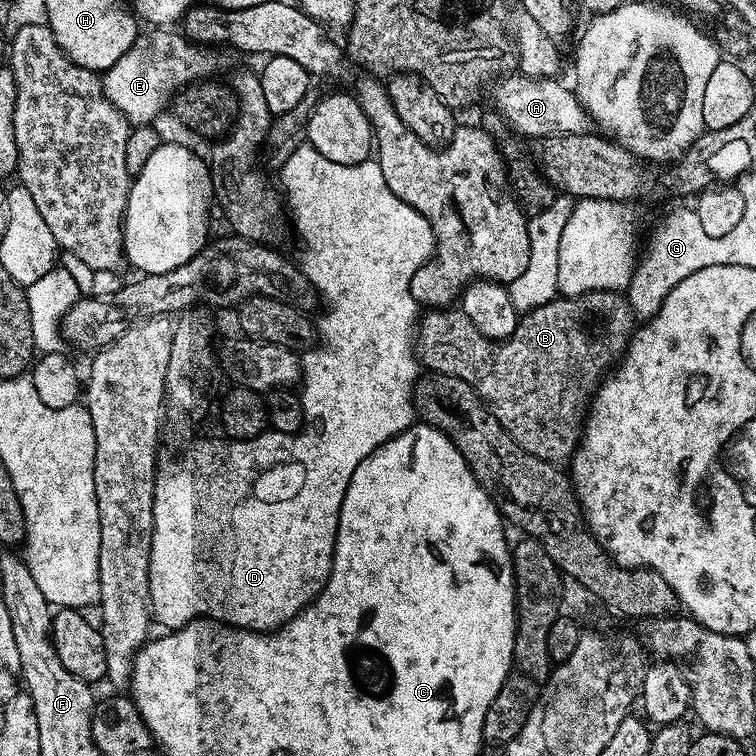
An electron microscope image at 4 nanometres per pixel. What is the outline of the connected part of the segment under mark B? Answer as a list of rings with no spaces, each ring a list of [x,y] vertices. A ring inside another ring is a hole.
[[[587,292],[581,296],[569,296],[567,298],[555,298],[545,305],[538,306],[532,312],[525,312],[519,317],[514,334],[510,338],[502,341],[487,340],[466,318],[466,314],[459,310],[428,310],[419,317],[418,323],[414,329],[414,355],[421,365],[428,367],[427,371],[441,376],[453,376],[462,378],[474,391],[480,395],[480,399],[488,405],[488,408],[498,418],[498,422],[503,428],[512,435],[514,442],[526,450],[526,454],[534,454],[534,458],[542,458],[546,462],[557,466],[563,465],[562,462],[571,461],[573,452],[576,451],[582,435],[582,418],[587,417],[588,409],[592,403],[592,398],[599,388],[601,380],[613,371],[615,365],[619,364],[624,351],[628,349],[628,344],[632,341],[632,333],[638,327],[636,316],[631,312],[631,306],[628,304],[627,295],[619,292]]]

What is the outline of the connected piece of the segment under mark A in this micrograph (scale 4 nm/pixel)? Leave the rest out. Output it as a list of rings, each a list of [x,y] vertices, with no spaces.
[[[509,74],[491,85],[493,104],[491,107],[504,117],[504,121],[513,132],[524,138],[569,136],[588,132],[590,128],[588,111],[580,104],[575,91],[571,87],[563,88],[559,82],[560,80],[556,78],[529,79],[521,74]]]

